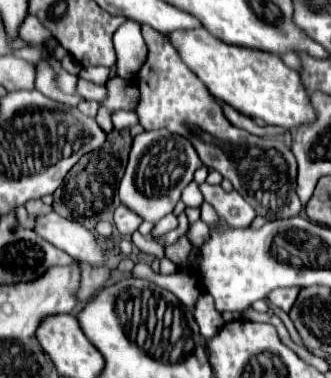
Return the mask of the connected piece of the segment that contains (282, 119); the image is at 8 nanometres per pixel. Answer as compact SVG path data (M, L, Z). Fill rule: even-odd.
M204 28L188 32L172 32L166 36L188 68L206 84L206 88L238 112L262 120L264 124L284 126L288 130L314 120L314 110L308 102L308 94L300 82L296 70L288 68L276 54L264 54L262 50L248 50L244 46L232 46L220 42Z

